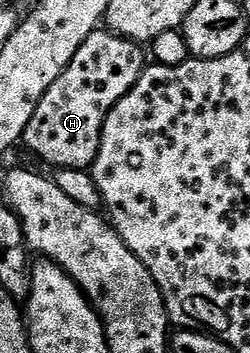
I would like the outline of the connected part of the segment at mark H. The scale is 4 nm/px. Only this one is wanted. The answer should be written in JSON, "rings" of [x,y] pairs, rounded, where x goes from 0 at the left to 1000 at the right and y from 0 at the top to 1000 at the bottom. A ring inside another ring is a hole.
{"rings":[[[428,79],[344,102],[328,136],[296,147],[296,170],[280,170],[264,204],[200,238],[136,329],[120,329],[88,414],[208,470],[212,484],[352,482],[392,442],[424,329],[456,295],[536,249],[584,195],[576,153],[584,164],[584,142],[564,122],[528,119]]]}

